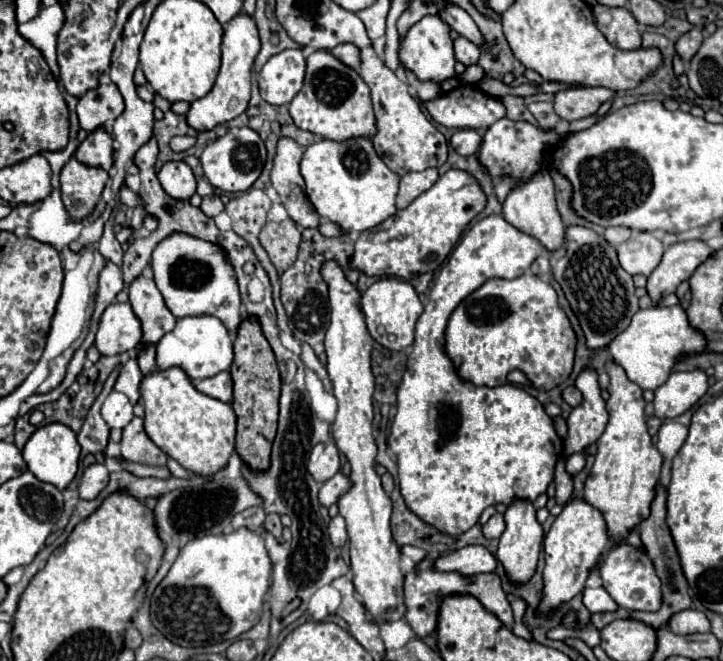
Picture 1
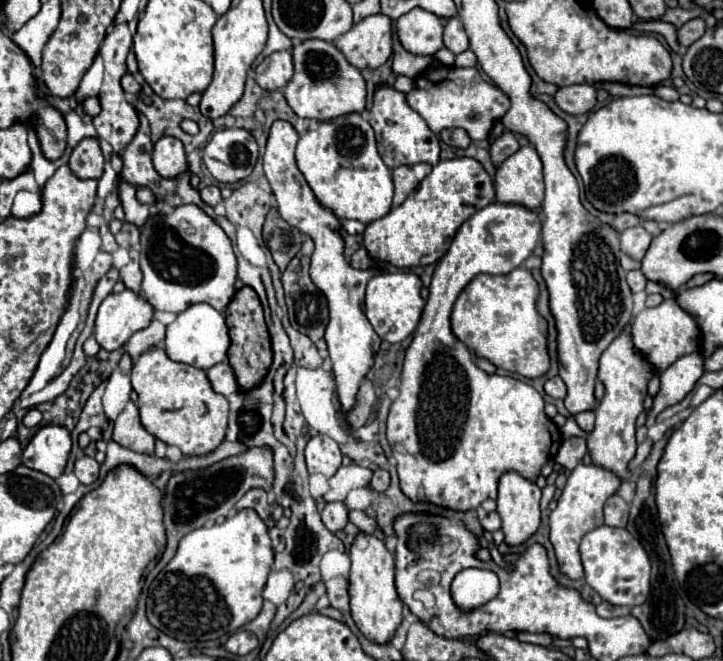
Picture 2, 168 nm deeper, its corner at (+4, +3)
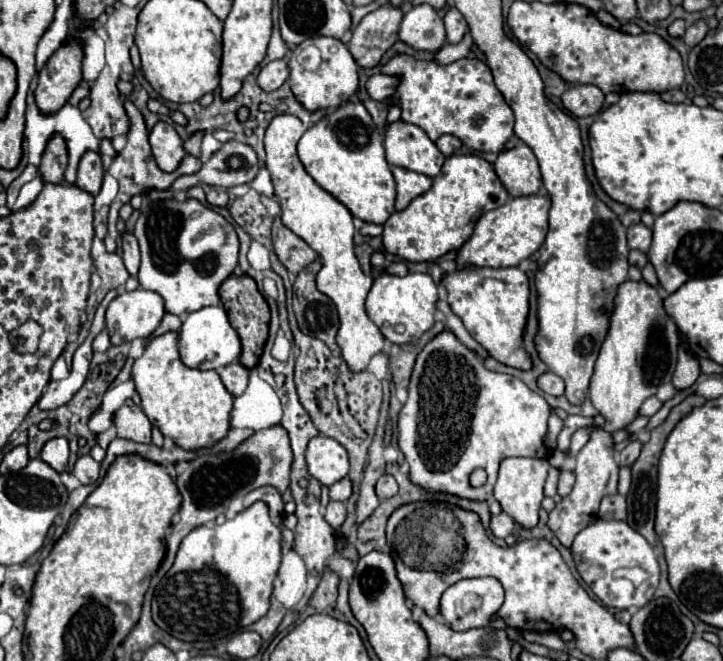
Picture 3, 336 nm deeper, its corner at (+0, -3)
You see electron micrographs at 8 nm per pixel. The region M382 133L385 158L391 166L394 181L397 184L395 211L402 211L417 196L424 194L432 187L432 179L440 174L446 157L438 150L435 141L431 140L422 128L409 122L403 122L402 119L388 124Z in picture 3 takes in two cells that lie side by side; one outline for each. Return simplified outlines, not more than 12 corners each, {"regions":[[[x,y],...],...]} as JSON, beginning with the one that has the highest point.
{"regions":[[[399,119],[382,133],[385,158],[433,179],[446,157]],[[391,170],[397,184],[395,211],[405,210],[432,187],[433,178]]]}

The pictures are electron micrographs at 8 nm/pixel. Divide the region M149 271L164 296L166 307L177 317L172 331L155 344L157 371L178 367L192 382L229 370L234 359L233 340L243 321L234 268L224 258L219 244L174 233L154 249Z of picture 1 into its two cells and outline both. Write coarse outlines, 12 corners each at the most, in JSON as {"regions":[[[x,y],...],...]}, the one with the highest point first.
{"regions":[[[184,232],[149,271],[174,317],[243,321],[234,268],[218,243]],[[216,317],[177,319],[155,344],[157,371],[192,382],[232,366],[233,340]]]}

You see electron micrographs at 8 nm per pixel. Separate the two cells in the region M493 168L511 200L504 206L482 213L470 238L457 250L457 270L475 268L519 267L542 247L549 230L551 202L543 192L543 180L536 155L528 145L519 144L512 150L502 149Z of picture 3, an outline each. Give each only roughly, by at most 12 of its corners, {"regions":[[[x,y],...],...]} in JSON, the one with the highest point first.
{"regions":[[[528,145],[502,149],[493,168],[511,198],[543,192]],[[544,192],[482,213],[457,270],[519,267],[542,247]]]}

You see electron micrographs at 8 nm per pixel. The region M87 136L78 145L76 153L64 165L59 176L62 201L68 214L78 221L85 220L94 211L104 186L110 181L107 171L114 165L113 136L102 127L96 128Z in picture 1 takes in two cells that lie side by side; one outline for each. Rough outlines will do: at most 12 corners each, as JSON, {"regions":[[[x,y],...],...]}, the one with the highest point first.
{"regions":[[[92,131],[73,157],[106,172],[114,165],[113,136]],[[71,157],[59,176],[68,214],[88,218],[109,181]]]}

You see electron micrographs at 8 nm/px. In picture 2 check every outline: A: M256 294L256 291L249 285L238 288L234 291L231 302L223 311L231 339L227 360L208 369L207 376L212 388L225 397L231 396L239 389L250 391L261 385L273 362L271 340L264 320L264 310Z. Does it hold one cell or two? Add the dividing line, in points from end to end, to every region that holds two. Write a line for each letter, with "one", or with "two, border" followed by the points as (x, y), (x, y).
A: two, border (228, 360), (235, 374), (240, 388)

